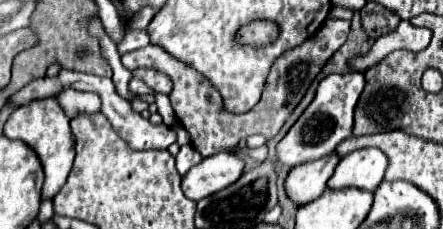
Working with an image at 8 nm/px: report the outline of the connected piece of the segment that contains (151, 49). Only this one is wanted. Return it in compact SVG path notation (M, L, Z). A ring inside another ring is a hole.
M332 18L332 20L324 22L324 26L316 32L316 36L312 36L304 44L284 52L272 66L272 72L268 76L268 82L266 82L260 102L254 106L254 110L248 110L244 114L228 112L220 100L220 94L216 92L216 88L212 86L212 82L208 78L202 76L200 72L196 72L192 66L184 64L182 60L176 60L174 56L163 48L158 48L157 45L149 44L128 52L121 56L121 62L129 71L137 68L154 68L154 70L160 70L172 78L174 90L170 94L170 102L172 102L172 108L178 116L178 122L190 132L194 148L204 158L208 158L212 154L236 150L238 142L248 138L250 134L262 134L266 138L276 136L280 132L280 128L284 126L284 122L288 120L288 116L294 112L294 108L304 98L308 86L314 82L318 72L324 68L324 62L328 62L332 58L332 54L346 42L348 32L350 32L350 20Z

